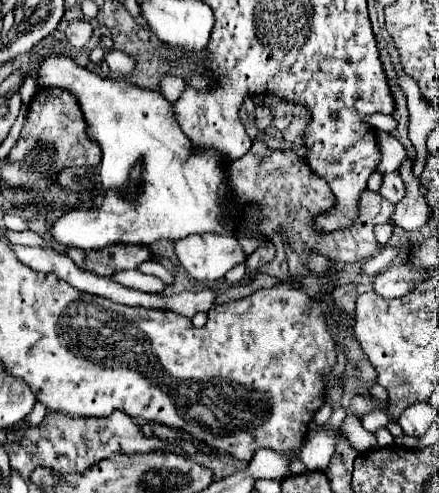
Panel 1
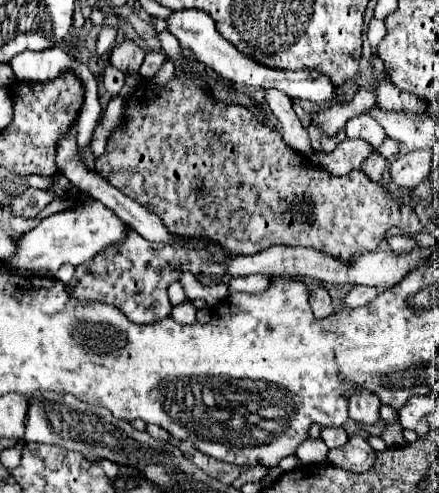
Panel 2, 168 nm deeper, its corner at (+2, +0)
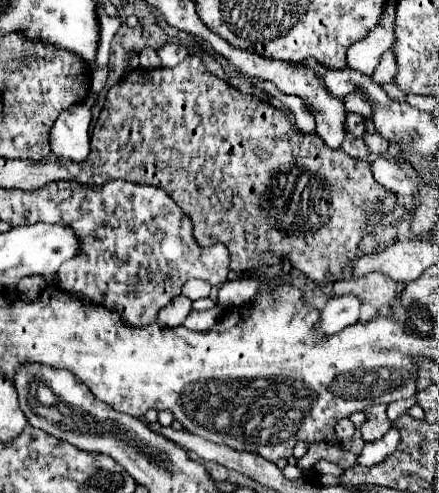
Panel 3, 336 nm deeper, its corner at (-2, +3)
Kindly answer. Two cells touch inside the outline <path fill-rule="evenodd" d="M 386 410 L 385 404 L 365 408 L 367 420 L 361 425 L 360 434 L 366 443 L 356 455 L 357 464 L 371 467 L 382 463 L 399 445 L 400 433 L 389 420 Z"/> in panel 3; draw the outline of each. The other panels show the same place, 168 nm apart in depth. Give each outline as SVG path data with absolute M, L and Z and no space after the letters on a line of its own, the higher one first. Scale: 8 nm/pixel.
M375 404L365 408L364 413L367 420L360 427L363 441L381 440L391 430L393 422L389 420L386 410L387 406L385 404Z
M393 425L391 430L378 441L366 442L361 453L356 455L357 464L371 467L382 463L399 445L400 433Z

